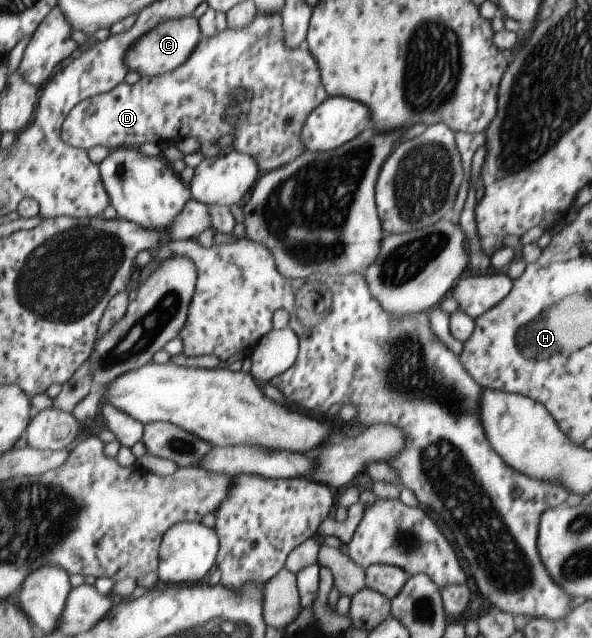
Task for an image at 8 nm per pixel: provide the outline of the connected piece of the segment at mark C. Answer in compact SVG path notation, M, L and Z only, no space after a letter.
M189 16L189 18L177 18L159 22L155 29L149 30L127 54L125 62L129 66L129 72L133 71L144 76L157 76L165 72L175 70L190 57L194 47L199 43L199 25L198 19Z

